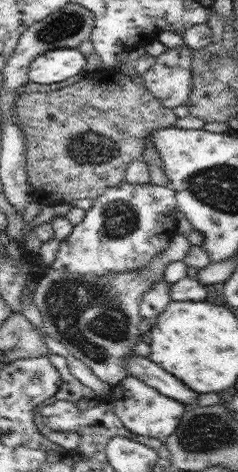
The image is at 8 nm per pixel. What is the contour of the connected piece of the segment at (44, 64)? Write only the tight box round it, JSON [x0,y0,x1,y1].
[28,49,86,85]

